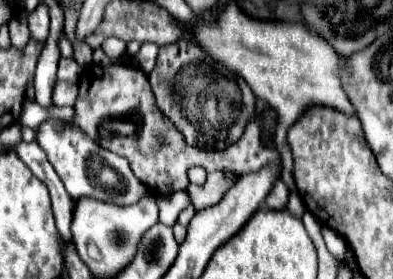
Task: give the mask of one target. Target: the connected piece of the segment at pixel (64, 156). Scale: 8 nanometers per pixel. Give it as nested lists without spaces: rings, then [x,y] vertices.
[[[49,118],[49,120],[41,122],[41,126],[37,128],[37,142],[45,150],[49,162],[53,164],[55,172],[63,180],[71,198],[89,196],[89,198],[97,198],[101,202],[129,206],[129,204],[139,202],[141,196],[145,196],[149,192],[147,186],[143,186],[135,178],[135,174],[131,172],[125,158],[111,154],[103,146],[97,146],[97,142],[91,142],[91,138],[85,138],[85,134],[81,134],[81,130],[77,130],[75,126],[65,126],[65,122],[67,120],[61,120],[61,118]]]

